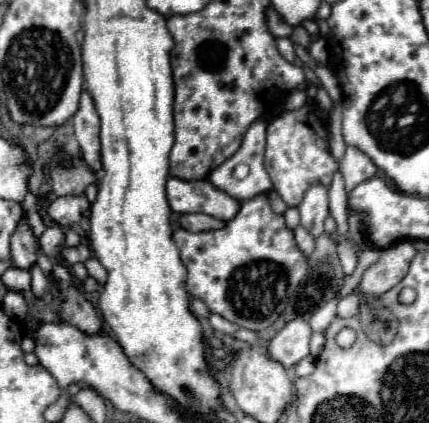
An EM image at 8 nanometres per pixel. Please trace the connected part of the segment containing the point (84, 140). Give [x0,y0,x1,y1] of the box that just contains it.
[73,92,101,172]

